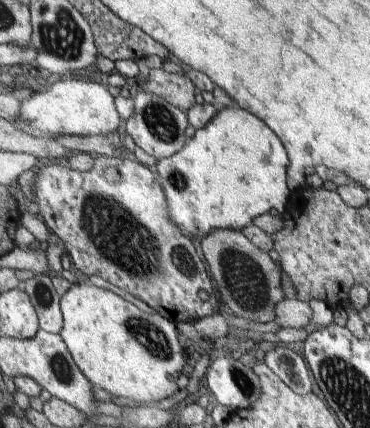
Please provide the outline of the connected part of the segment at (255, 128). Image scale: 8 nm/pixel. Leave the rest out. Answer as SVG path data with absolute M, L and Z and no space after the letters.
M220 108L212 122L195 131L192 139L173 157L157 161L163 189L169 208L169 219L190 237L202 241L215 230L244 230L270 209L285 215L289 211L292 192L287 179L291 160L278 135L256 115L246 109Z

